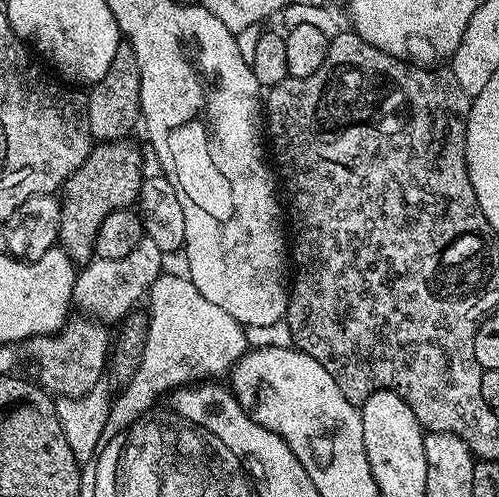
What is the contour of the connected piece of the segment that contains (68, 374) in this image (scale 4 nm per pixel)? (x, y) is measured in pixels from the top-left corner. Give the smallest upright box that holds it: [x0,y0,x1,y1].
[29,316,112,396]

